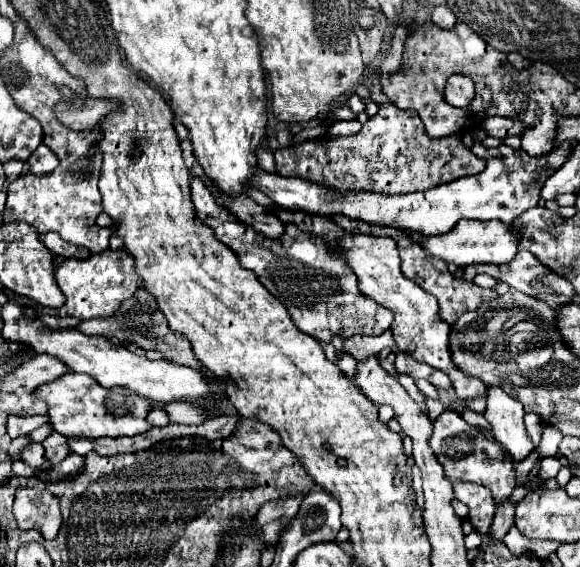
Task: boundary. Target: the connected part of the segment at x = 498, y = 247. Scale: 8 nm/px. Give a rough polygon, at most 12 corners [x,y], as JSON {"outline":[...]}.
{"outline":[[463,220],[423,246],[455,266],[505,264],[517,234],[499,220]]}

